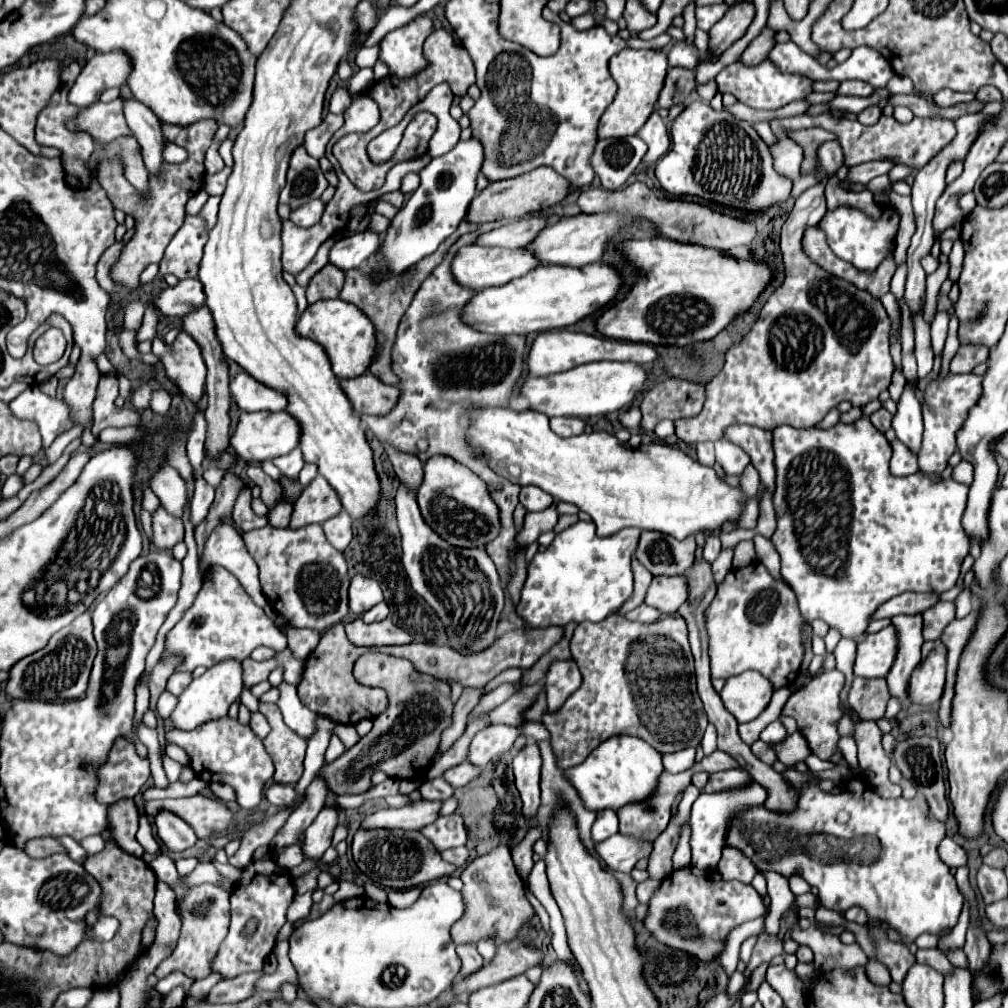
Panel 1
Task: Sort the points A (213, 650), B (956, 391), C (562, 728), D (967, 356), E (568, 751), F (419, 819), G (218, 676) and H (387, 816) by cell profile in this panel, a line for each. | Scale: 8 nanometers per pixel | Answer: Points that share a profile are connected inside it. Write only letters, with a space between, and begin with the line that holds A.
A
B
C E
D
F H
G

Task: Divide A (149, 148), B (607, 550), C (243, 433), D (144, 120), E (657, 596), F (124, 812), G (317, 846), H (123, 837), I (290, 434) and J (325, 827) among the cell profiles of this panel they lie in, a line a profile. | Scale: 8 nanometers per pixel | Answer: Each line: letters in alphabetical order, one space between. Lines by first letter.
A D
B
C I
E
F H
G J

